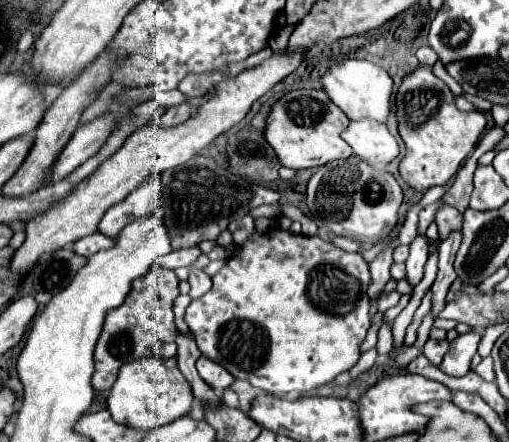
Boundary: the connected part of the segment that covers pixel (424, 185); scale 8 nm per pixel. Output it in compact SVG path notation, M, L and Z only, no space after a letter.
M418 67L402 77L396 93L396 119L398 133L406 145L400 161L400 175L416 191L446 185L460 169L460 163L474 151L476 141L486 127L484 113L462 113L454 103L454 93L450 87L428 67Z

